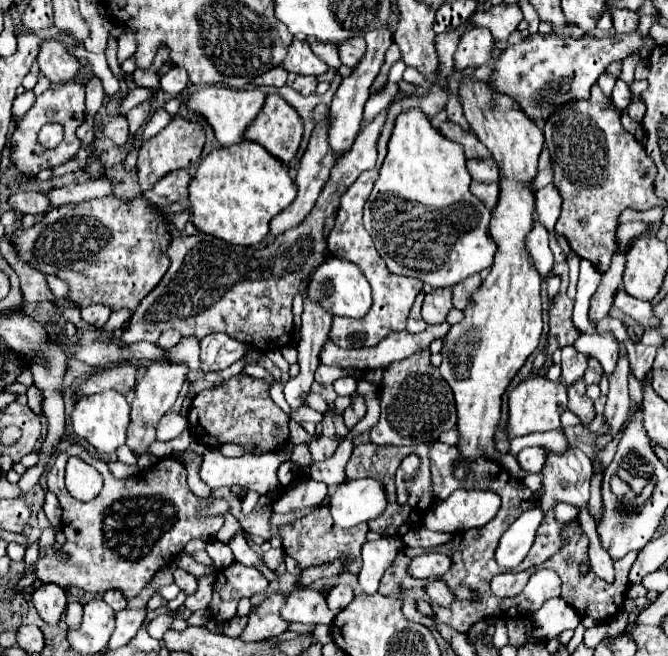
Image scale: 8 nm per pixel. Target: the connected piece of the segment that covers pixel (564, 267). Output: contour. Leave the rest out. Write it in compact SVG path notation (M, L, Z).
M566 262L555 263L553 274L561 276L560 292L566 292L569 284L569 268Z

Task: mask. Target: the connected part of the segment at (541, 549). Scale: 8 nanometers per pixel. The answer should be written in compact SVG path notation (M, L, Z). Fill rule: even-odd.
M549 510L545 524L539 526L534 543L527 554L527 558L521 562L513 571L519 572L526 570L536 564L543 564L551 554L555 554L559 550L559 534L561 534L563 524L555 522L553 518L553 510Z

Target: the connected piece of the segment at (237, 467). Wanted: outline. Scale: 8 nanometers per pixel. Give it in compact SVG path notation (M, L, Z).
M285 444L281 450L277 452L271 452L271 454L251 454L246 453L237 458L223 458L217 450L207 450L203 454L203 464L201 464L201 470L199 470L199 476L201 480L211 488L211 490L217 490L221 486L231 486L231 484L239 484L247 490L253 490L261 496L271 496L273 494L273 500L275 496L283 490L279 478L277 478L277 470L281 466L283 460L289 460L293 452L293 444Z

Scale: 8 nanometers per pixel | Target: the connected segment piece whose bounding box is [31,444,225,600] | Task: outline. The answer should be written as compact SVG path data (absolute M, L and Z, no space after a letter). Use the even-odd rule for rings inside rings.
M71 444L55 458L55 464L47 474L47 486L57 494L63 508L63 532L67 536L67 544L61 546L61 550L69 554L69 560L37 560L31 566L35 584L55 582L63 588L77 586L93 594L119 590L127 600L133 600L165 564L171 564L181 554L187 542L215 540L225 522L223 516L199 516L203 500L195 498L187 488L187 474L175 458L163 458L153 468L143 470L133 478L117 480L111 476L105 460L91 456L81 444ZM73 454L95 466L105 480L101 494L91 502L71 498L65 488L65 464Z

